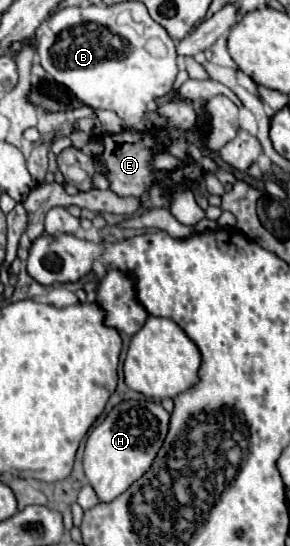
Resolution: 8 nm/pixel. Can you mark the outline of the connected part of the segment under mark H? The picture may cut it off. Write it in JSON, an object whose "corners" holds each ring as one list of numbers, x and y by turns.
{"corners":[[122,401,90,431,84,449,84,473,102,503,120,497,124,489,152,467,152,461,168,433,168,421,170,413,158,401]]}

